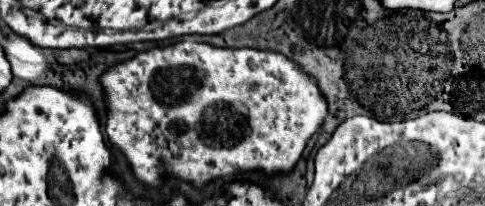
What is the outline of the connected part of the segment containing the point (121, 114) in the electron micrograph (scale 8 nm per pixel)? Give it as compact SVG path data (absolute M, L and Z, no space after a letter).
M186 36L170 47L138 53L134 59L118 63L106 71L100 81L108 101L108 139L124 151L136 179L146 185L160 185L162 173L172 173L202 187L212 179L254 169L266 173L292 171L302 157L306 141L318 131L326 117L326 101L316 81L280 53L258 49L218 49Z

